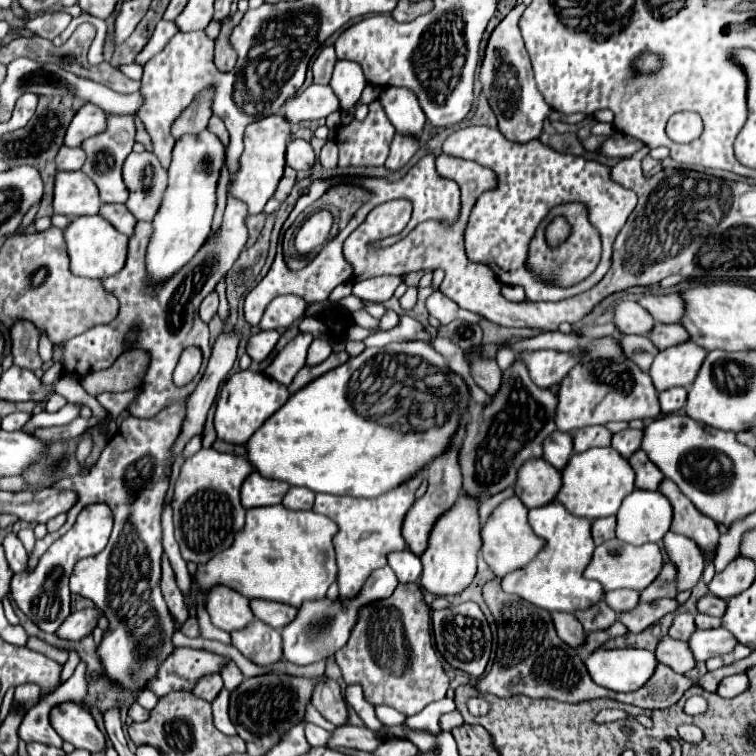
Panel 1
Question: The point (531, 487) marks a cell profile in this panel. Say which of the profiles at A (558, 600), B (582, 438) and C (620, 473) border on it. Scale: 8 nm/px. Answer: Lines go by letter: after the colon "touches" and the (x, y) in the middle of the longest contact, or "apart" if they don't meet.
A: touches (542, 506)
B: apart
C: touches (560, 486)

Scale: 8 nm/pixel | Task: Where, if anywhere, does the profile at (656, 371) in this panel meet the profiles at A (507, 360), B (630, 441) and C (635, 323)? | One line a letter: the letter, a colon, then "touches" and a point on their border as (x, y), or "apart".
A: apart
B: apart
C: apart

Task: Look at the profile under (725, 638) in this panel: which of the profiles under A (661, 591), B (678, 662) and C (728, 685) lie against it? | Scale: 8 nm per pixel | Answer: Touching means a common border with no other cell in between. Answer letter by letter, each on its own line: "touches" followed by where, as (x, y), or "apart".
A: apart
B: touches (691, 651)
C: apart

